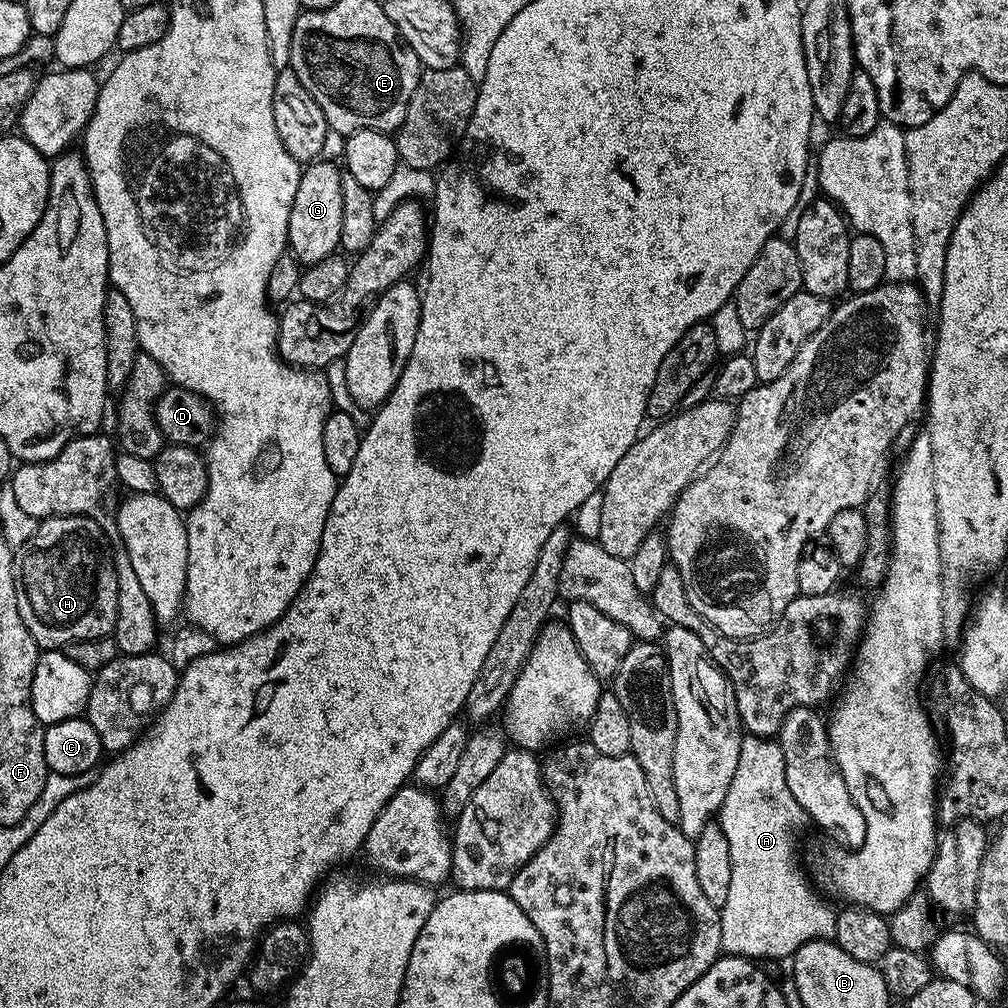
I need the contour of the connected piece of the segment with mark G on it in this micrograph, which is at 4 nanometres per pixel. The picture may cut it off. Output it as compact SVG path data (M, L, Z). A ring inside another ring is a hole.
M328 158L313 160L300 173L298 194L294 194L294 206L290 206L288 223L288 248L291 255L307 266L322 262L340 248L342 234L342 172Z

